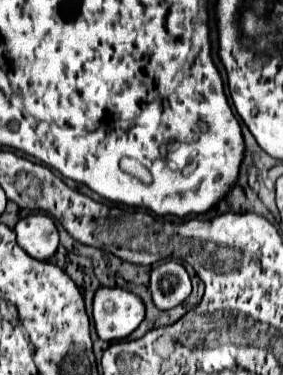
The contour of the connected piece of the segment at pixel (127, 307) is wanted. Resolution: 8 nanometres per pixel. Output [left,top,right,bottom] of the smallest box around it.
[94,287,144,341]

